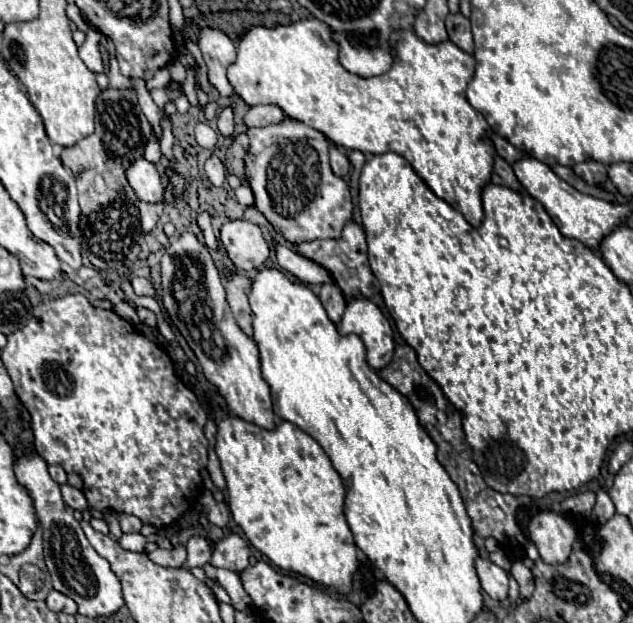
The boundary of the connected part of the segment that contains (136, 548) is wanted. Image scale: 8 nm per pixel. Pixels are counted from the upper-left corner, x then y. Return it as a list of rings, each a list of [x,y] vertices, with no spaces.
[[[140,533],[123,534],[118,540],[122,548],[132,552],[145,552],[145,546],[149,541],[148,537],[144,537]]]

